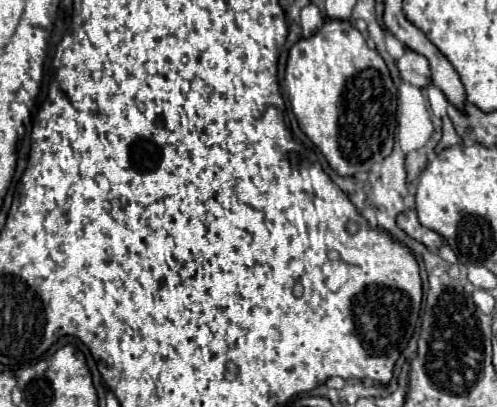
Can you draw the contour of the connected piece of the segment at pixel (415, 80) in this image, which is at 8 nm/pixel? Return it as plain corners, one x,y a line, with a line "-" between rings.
405,50
405,54
397,60
397,68
399,68
403,82
407,84
413,84
417,88
427,88
431,84
431,72
429,72
427,58
413,50

